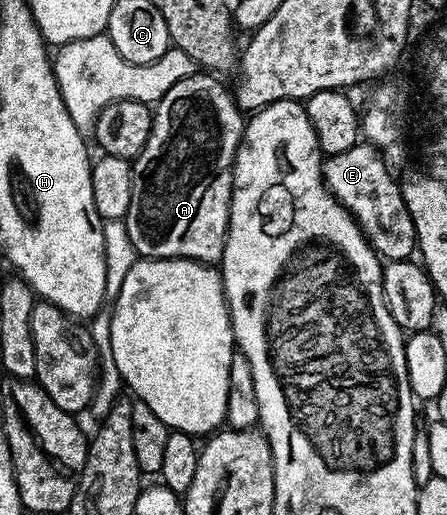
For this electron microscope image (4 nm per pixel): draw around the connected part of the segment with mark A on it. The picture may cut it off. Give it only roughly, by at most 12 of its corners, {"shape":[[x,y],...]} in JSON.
{"shape":[[219,77],[155,103],[122,220],[141,259],[224,257],[246,118]]}

